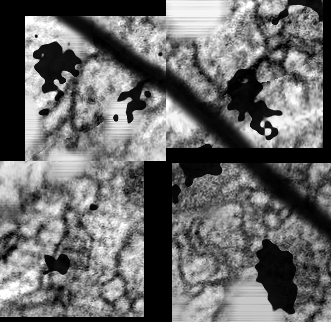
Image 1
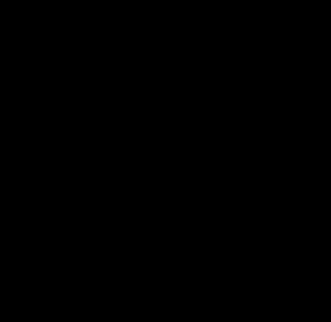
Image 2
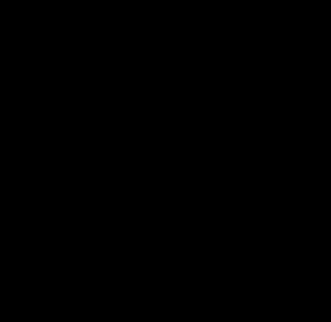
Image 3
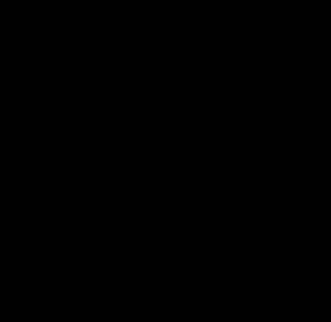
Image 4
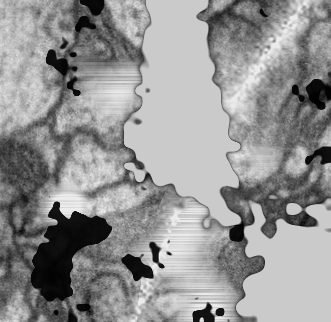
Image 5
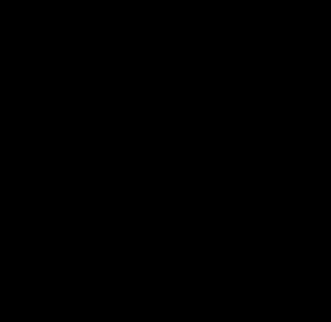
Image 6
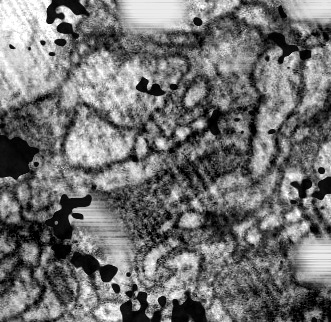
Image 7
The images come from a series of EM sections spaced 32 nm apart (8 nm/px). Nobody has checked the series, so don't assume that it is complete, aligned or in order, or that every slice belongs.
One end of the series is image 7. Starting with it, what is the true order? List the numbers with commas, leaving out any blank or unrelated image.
7, 5, 1

